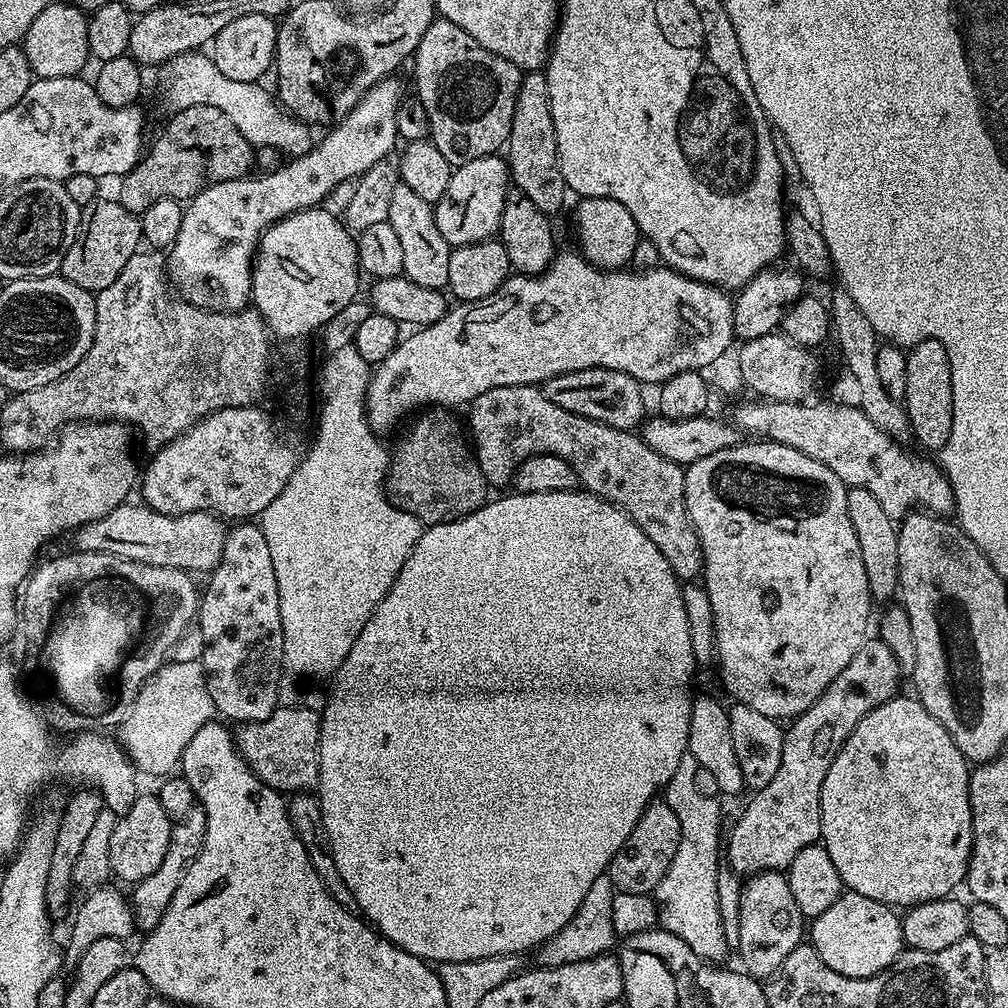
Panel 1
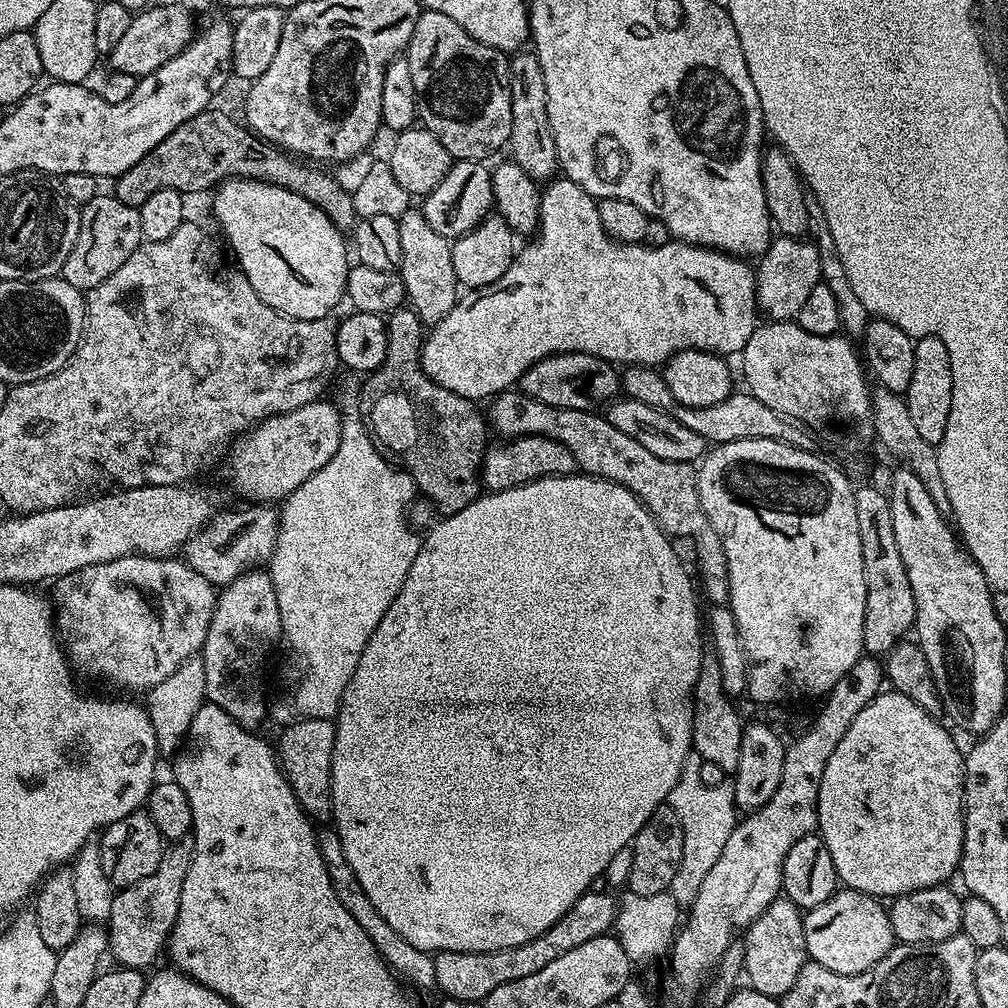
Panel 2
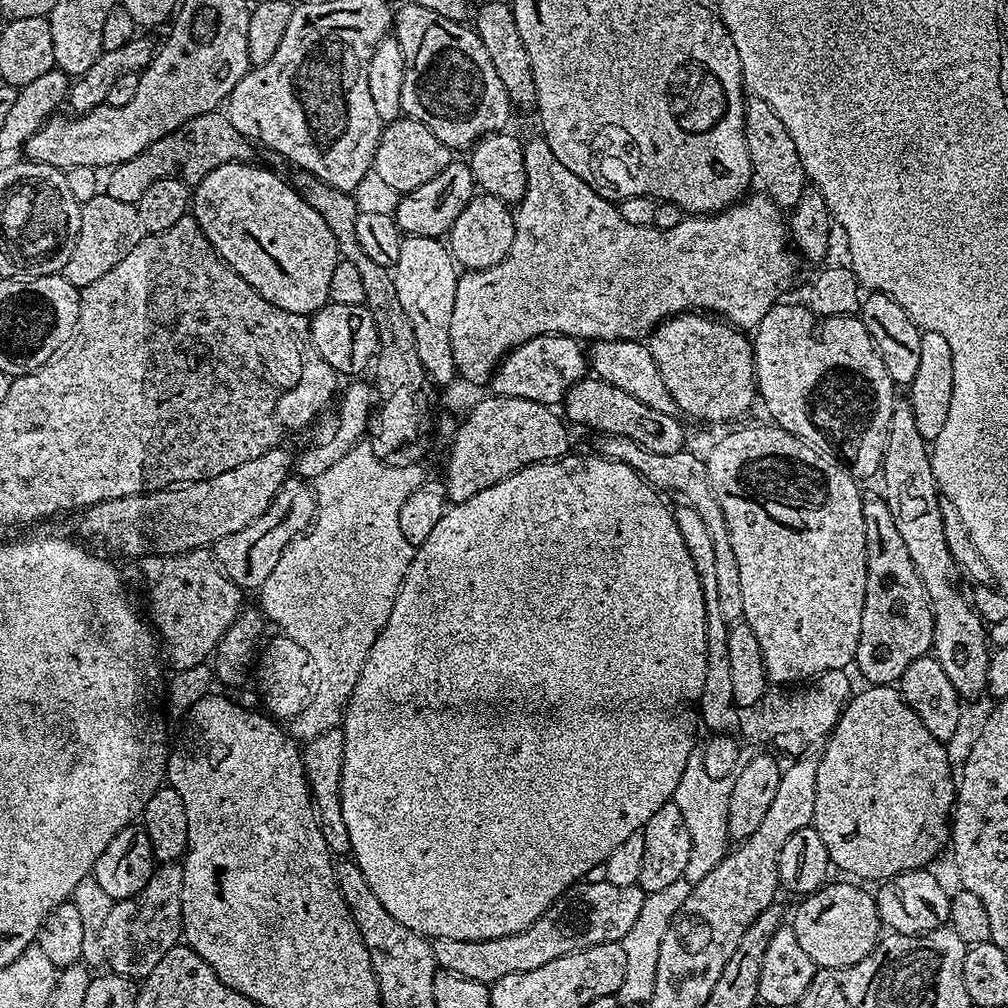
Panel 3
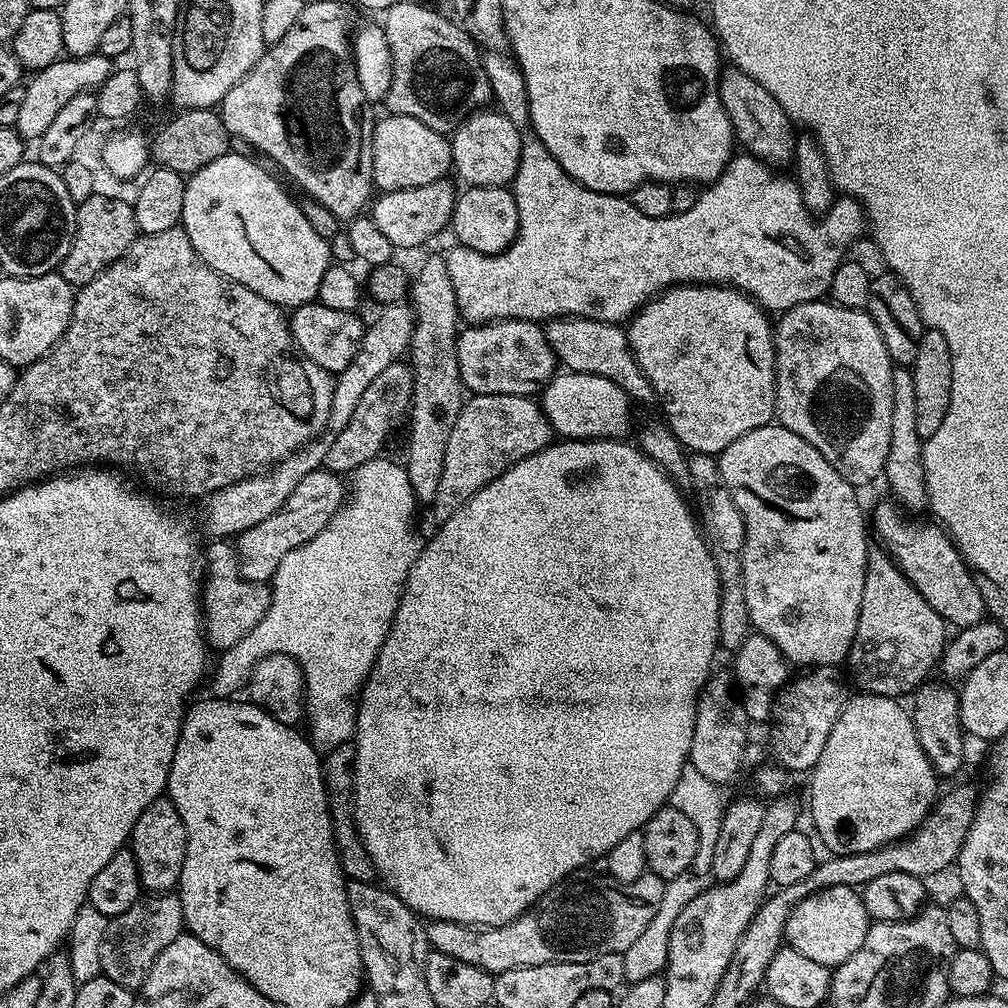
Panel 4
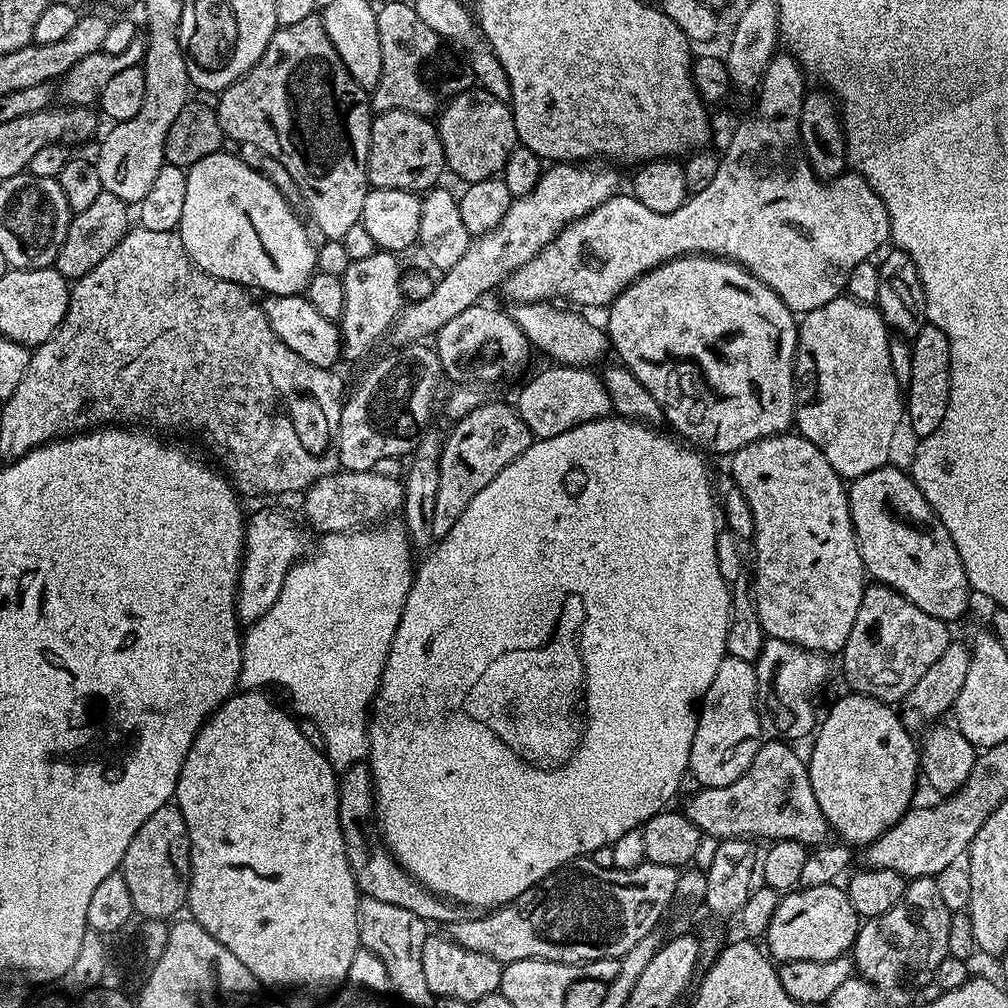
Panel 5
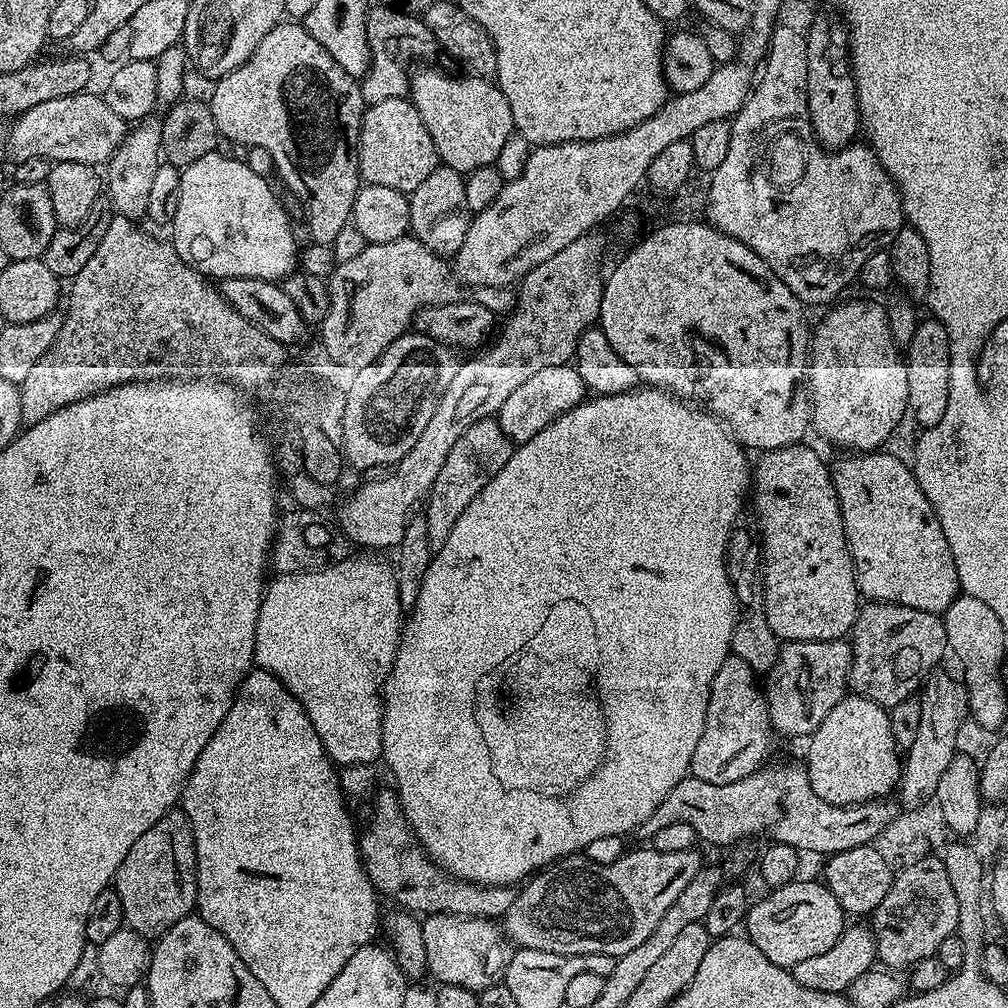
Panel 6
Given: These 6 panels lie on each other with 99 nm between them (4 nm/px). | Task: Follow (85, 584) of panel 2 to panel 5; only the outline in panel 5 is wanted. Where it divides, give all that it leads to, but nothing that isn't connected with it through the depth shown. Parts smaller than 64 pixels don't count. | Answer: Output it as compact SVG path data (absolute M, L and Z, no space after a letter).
M256 512L247 517L244 555L236 589L236 619L241 625L256 624L258 618L262 618L262 614L266 614L266 610L270 610L270 606L278 602L286 574L296 565L297 560L309 555L309 533L301 528L291 524L280 512Z

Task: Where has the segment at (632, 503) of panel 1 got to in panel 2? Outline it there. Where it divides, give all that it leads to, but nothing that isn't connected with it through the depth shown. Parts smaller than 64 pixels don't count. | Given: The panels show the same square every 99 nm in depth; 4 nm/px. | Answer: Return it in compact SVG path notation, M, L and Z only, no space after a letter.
M509 390L500 393L491 401L492 409L487 409L486 420L491 431L496 432L500 438L515 438L518 436L545 436L554 438L566 446L570 446L570 454L574 454L577 469L581 473L587 474L598 480L609 480L626 490L635 494L636 499L648 509L652 519L668 533L669 537L677 538L681 536L684 540L692 543L692 548L696 551L696 568L700 571L698 576L698 588L708 599L709 605L727 605L730 594L730 578L726 570L726 550L722 550L722 538L718 538L718 530L710 526L710 518L702 510L702 502L698 498L698 486L696 485L697 469L689 462L674 462L666 458L658 458L658 454L650 454L642 442L630 438L630 434L622 434L618 426L614 426L607 418L607 415L598 413L596 410L587 408L559 408L550 406L541 400L530 398L519 390Z

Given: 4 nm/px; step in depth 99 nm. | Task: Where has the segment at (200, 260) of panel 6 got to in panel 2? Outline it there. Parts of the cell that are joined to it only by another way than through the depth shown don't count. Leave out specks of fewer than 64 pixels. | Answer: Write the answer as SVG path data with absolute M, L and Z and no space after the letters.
M229 178L215 189L212 212L236 255L239 271L254 286L258 298L266 302L283 316L293 316L299 320L317 320L331 313L331 308L339 300L343 301L348 287L350 248L345 233L334 226L332 219L318 206L306 202L298 194L257 180L237 180Z

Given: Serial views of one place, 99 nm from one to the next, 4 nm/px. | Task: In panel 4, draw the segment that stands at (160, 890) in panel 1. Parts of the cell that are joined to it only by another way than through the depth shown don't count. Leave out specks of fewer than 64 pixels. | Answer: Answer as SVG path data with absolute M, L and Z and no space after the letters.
M172 892L148 894L134 902L126 914L111 917L106 930L106 938L102 938L102 974L110 978L110 982L118 982L118 986L139 990L144 985L146 974L150 974L150 966L154 966L154 958L174 942L185 931L182 902L179 895Z

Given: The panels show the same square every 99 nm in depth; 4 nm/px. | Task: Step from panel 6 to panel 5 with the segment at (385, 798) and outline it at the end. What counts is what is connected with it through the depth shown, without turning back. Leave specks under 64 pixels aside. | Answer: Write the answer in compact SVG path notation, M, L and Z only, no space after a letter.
M361 762L343 769L338 776L338 818L346 846L346 862L350 862L350 874L354 874L356 890L361 897L378 898L378 902L391 902L402 906L410 914L418 914L429 925L447 926L465 920L470 912L463 904L436 896L428 888L420 885L400 863L392 857L383 840L380 839L378 825L374 819L376 806L372 790L372 772L367 763Z

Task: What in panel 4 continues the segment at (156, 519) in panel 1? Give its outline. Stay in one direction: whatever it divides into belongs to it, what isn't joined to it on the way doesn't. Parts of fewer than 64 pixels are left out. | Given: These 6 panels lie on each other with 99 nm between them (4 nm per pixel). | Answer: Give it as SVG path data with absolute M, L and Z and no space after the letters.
M317 470L306 474L298 486L294 486L294 494L286 498L286 502L266 522L258 522L258 526L250 526L250 530L239 533L235 537L234 547L236 559L240 561L240 573L250 582L263 584L271 581L278 570L278 562L290 554L298 546L310 542L318 530L338 514L338 510L346 499L346 484L339 475L327 470Z

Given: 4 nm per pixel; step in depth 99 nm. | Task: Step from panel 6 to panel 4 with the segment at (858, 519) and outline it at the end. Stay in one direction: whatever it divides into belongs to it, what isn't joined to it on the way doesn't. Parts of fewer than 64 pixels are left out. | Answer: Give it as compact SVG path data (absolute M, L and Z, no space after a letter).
M895 503L880 504L870 512L870 528L889 556L906 574L906 578L934 606L937 614L953 629L959 630L966 626L974 626L986 619L982 594L978 594L976 576L965 564L960 549L955 543L949 542L947 531L942 530L936 522L923 524L920 518L909 518Z

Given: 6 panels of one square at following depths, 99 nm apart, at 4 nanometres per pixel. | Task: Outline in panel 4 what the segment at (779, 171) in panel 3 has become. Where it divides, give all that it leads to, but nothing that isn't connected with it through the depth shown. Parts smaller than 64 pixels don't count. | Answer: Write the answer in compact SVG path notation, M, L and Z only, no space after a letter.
M728 66L720 73L720 97L732 123L732 135L738 141L739 147L740 144L744 147L741 149L747 155L756 156L776 168L793 159L796 132L770 90L765 90L758 82L754 82L750 74L742 74L742 70Z

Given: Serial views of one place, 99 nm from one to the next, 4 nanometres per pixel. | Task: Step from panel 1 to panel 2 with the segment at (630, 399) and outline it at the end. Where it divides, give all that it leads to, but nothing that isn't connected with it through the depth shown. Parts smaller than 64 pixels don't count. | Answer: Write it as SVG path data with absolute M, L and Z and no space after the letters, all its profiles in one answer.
M560 352L534 362L534 366L522 374L518 388L530 398L550 406L591 409L600 406L596 404L607 405L621 395L622 376L613 365L606 360L599 360L597 356L585 352Z

